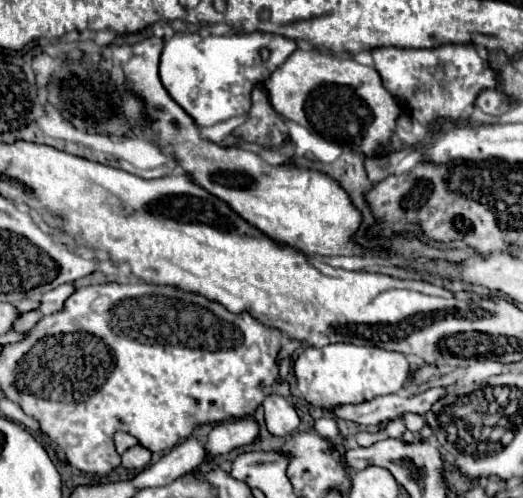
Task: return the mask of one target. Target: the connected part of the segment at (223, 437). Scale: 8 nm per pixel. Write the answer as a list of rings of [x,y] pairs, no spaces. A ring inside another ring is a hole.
[[[242,417],[242,419],[214,425],[206,439],[208,461],[212,461],[218,455],[226,455],[234,451],[236,447],[254,443],[258,435],[260,435],[260,427],[254,417]]]

